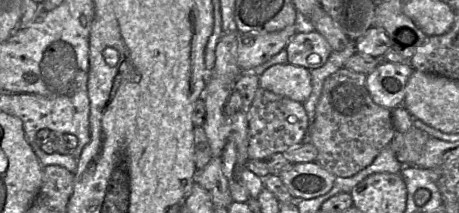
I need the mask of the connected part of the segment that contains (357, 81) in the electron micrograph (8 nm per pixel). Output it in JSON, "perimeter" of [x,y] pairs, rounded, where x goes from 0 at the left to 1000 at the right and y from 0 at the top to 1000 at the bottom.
{"perimeter":[[[747,315],[712,362],[704,390],[686,521],[678,671],[693,709],[686,761],[732,831],[760,836],[802,784],[863,629],[852,559],[854,516],[815,484],[797,399],[797,366],[795,347]]]}

